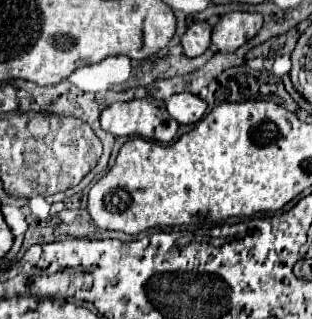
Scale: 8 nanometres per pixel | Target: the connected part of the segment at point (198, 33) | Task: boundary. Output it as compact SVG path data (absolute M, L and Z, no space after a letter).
M195 22L181 38L185 56L189 56L189 58L201 56L211 46L211 30L213 28L207 22Z

